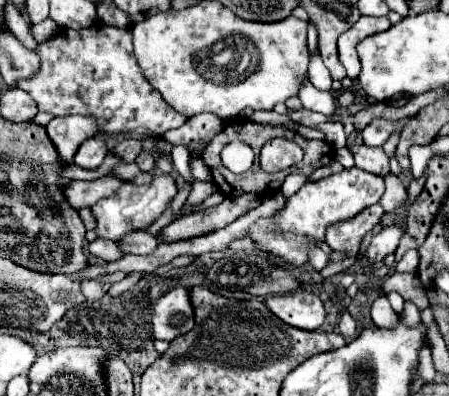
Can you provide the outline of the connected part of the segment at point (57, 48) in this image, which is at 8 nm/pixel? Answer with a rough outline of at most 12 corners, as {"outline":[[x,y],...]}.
{"outline":[[129,27],[63,29],[21,79],[39,111],[109,133],[185,125]]}

